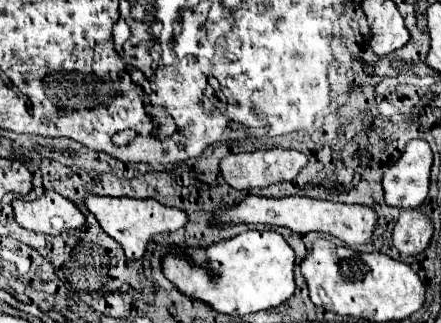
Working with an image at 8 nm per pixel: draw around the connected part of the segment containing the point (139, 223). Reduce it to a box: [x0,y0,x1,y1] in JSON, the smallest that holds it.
[86,195,188,259]

